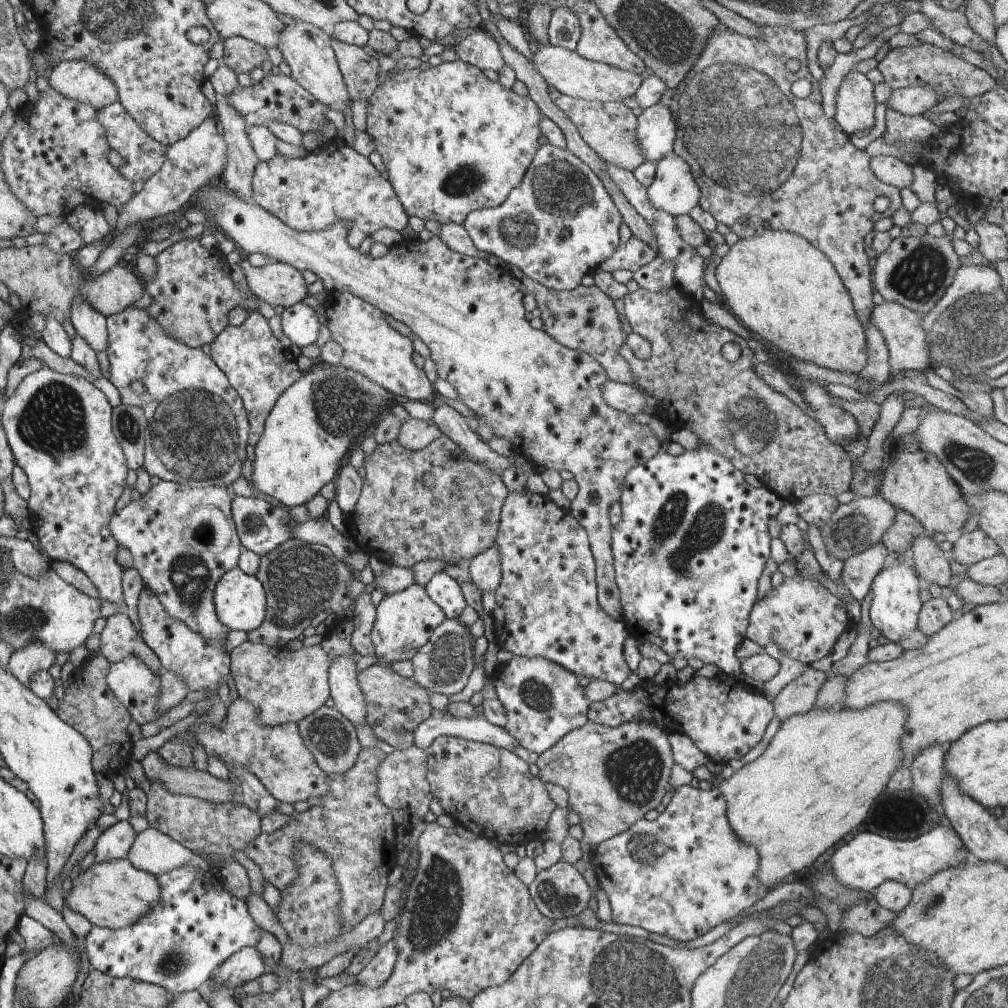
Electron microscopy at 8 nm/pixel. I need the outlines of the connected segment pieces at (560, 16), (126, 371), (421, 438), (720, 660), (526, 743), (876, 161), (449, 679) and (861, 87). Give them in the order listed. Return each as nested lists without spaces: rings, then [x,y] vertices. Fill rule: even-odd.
[[[555,8],[549,20],[549,44],[574,51],[581,35],[577,16],[569,9]]]
[[[134,305],[107,317],[107,329],[110,380],[120,391],[123,404],[142,408],[148,421],[143,466],[146,472],[150,476],[158,476],[162,481],[176,481],[194,488],[222,485],[232,489],[232,484],[236,484],[240,476],[249,478],[248,448],[252,448],[252,443],[247,408],[244,408],[242,397],[227,379],[226,373],[212,360],[212,355],[204,352],[201,346],[192,348],[177,339],[146,309]],[[136,380],[144,380],[144,394],[135,394],[131,390],[130,384]]]
[[[410,417],[401,424],[397,441],[410,451],[426,448],[434,439],[442,436],[434,421]]]
[[[700,438],[698,439],[699,445],[696,449],[685,450],[679,456],[670,455],[661,450],[653,459],[650,459],[646,464],[632,468],[626,475],[619,500],[622,520],[613,527],[611,532],[615,579],[620,591],[622,620],[630,635],[634,636],[640,644],[652,642],[656,646],[660,646],[670,659],[698,658],[705,664],[716,664],[720,668],[721,674],[736,676],[741,670],[741,661],[736,657],[736,650],[746,638],[749,614],[759,596],[759,583],[767,558],[771,556],[770,522],[772,522],[772,518],[776,518],[786,501],[767,486],[755,488],[748,485],[744,479],[745,474],[736,468],[728,457],[715,451],[710,445],[700,442]]]
[[[514,655],[510,662],[498,667],[491,679],[507,716],[504,728],[530,753],[540,754],[548,750],[565,734],[584,726],[589,721],[589,708],[592,702],[585,695],[584,688],[578,685],[578,678],[573,672],[551,660],[544,657]]]
[[[878,155],[871,158],[871,169],[878,180],[899,189],[909,187],[914,180],[910,165],[894,156]]]
[[[444,619],[432,631],[428,642],[421,646],[410,660],[414,667],[414,680],[431,693],[438,692],[450,697],[462,692],[475,668],[473,641],[468,628],[458,619]]]
[[[852,69],[836,92],[836,122],[846,134],[871,130],[874,126],[874,110],[877,105],[873,88],[875,86],[861,73]]]

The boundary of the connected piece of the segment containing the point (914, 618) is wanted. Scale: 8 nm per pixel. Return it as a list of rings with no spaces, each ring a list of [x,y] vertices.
[[[892,557],[878,576],[874,579],[871,590],[873,601],[869,609],[872,627],[886,636],[890,643],[898,643],[908,638],[918,628],[918,617],[923,603],[918,591],[919,575],[901,557]]]

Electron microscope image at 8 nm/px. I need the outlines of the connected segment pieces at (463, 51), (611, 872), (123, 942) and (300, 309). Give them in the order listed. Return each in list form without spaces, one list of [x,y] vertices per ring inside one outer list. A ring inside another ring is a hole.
[[[483,27],[468,35],[454,47],[460,60],[483,70],[495,70],[497,73],[505,65],[499,44]]]
[[[690,785],[678,787],[672,799],[668,802],[668,805],[665,806],[664,811],[661,812],[655,820],[646,820],[644,817],[638,819],[628,830],[596,846],[594,853],[592,853],[592,856],[590,856],[586,862],[588,867],[595,871],[600,888],[606,892],[609,898],[612,909],[612,921],[620,924],[641,926],[650,933],[656,932],[656,934],[661,934],[662,936],[666,935],[668,938],[675,940],[678,945],[683,942],[690,942],[690,940],[694,940],[698,938],[698,936],[704,936],[704,934],[710,932],[714,926],[736,918],[740,912],[748,910],[750,906],[754,906],[758,899],[764,897],[770,891],[759,883],[759,850],[754,845],[746,844],[734,832],[727,817],[726,799],[724,795],[721,794],[720,789],[714,785],[706,790],[702,790],[699,787],[694,788],[694,786]]]
[[[182,865],[170,871],[163,870],[156,876],[156,880],[161,887],[160,903],[156,903],[145,917],[140,917],[133,925],[119,929],[93,926],[86,935],[82,948],[96,970],[116,978],[128,977],[155,984],[168,989],[175,996],[186,991],[196,991],[235,952],[258,946],[260,928],[252,920],[248,906],[240,897],[233,895],[221,879],[214,878],[212,884],[216,885],[211,885],[205,881],[200,869],[195,869],[194,865]]]
[[[300,301],[285,308],[281,317],[283,330],[294,344],[301,348],[316,343],[320,322],[312,307]]]

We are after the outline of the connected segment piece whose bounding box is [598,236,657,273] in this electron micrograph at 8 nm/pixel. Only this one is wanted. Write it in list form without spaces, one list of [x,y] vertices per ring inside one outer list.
[[[632,236],[626,243],[619,243],[614,254],[607,261],[604,261],[598,268],[598,271],[609,273],[615,270],[636,271],[648,262],[652,262],[657,256],[657,251],[650,245]]]

